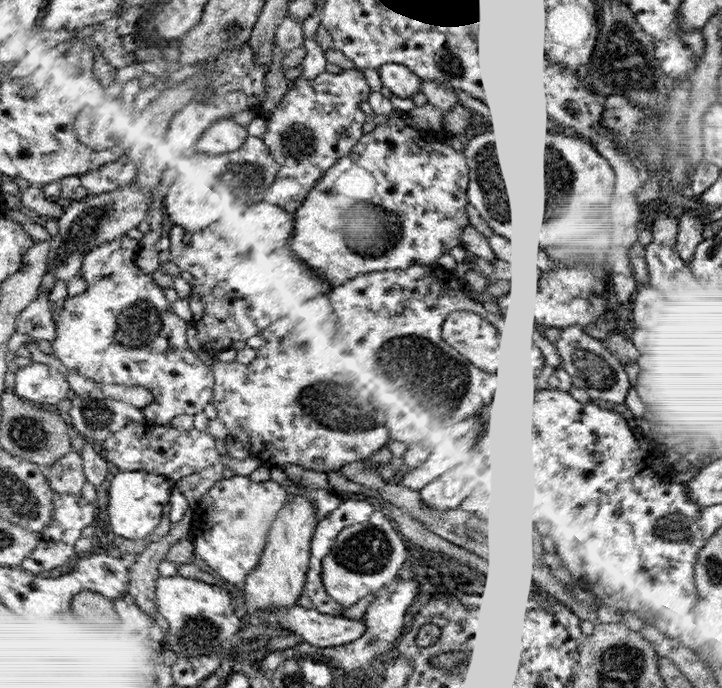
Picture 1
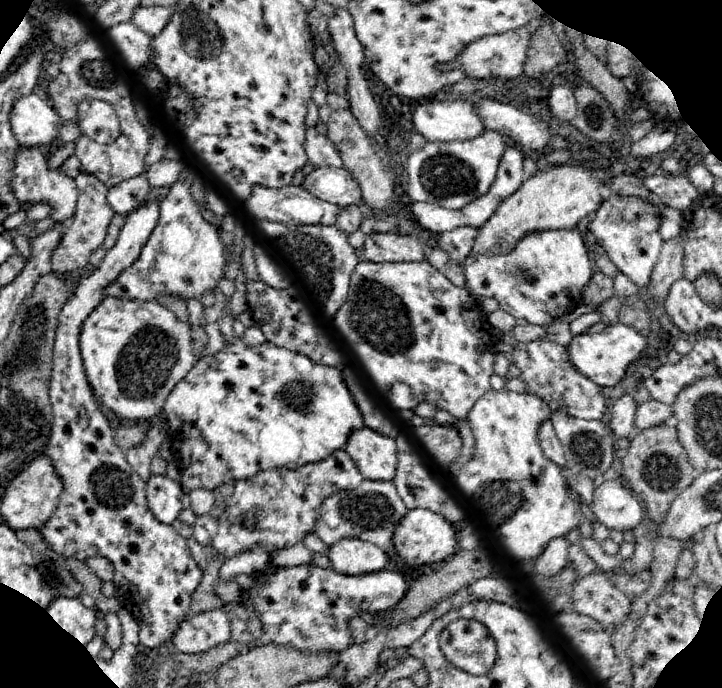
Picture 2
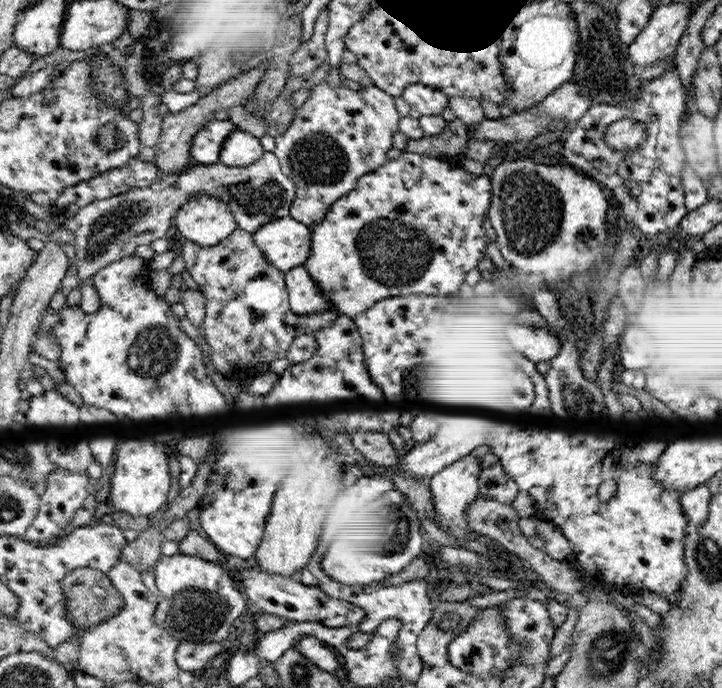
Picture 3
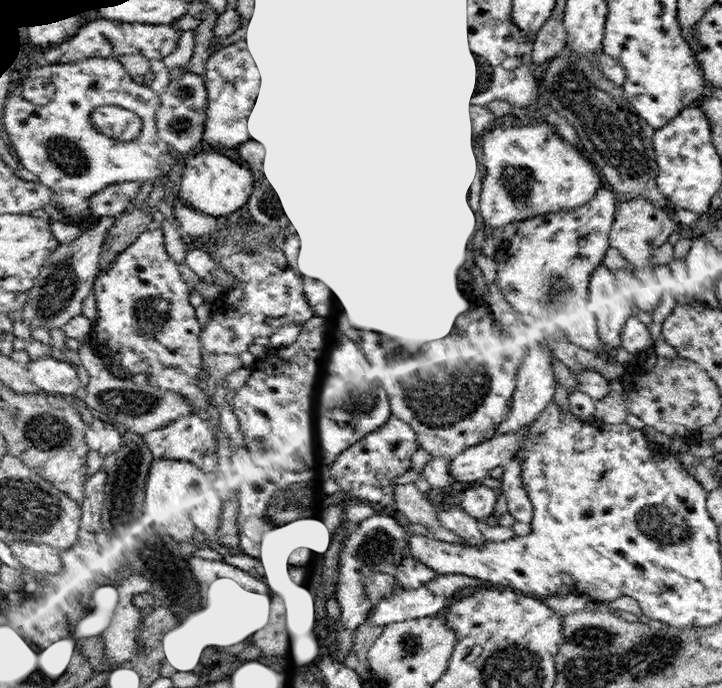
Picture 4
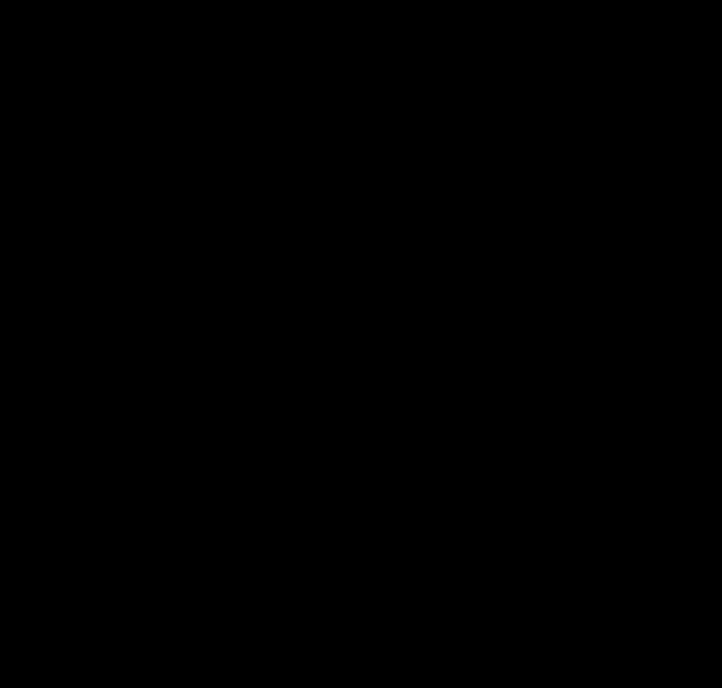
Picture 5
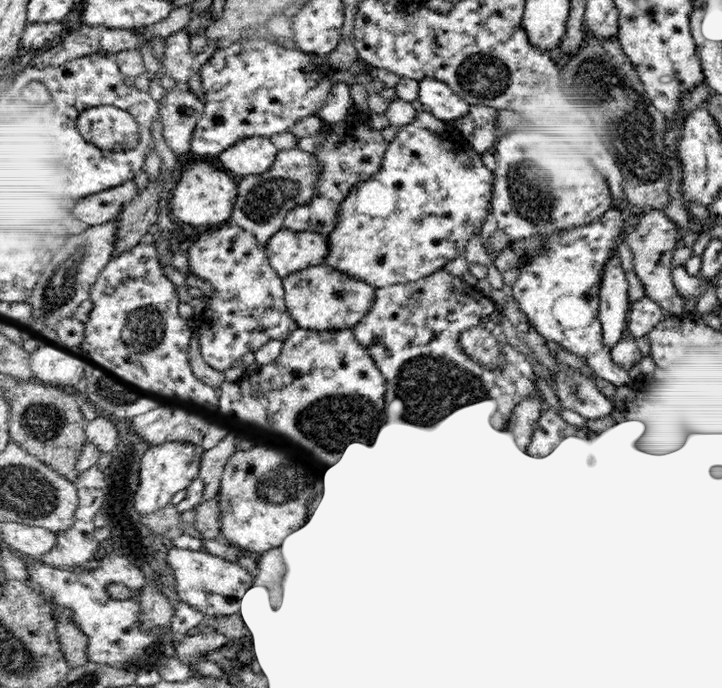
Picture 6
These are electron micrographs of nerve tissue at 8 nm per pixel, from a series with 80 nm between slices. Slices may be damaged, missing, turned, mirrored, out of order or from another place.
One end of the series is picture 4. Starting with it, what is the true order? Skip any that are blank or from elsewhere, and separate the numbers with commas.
4, 6, 2, 1, 3

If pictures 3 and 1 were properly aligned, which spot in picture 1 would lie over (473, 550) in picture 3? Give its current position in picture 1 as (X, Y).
(454, 565)

